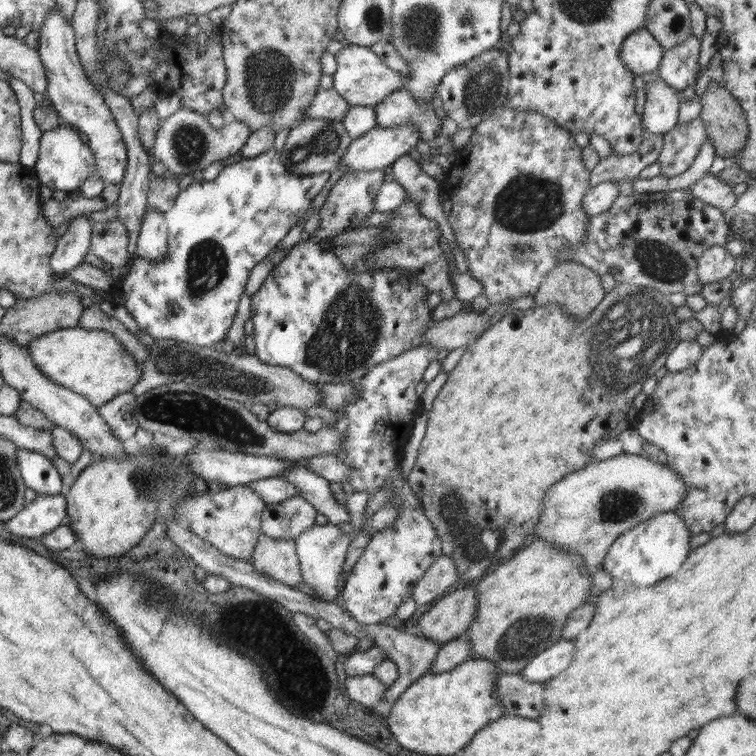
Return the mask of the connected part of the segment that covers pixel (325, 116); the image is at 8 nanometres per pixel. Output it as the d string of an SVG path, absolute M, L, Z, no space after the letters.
M320 88L302 120L342 121L350 107L333 88Z

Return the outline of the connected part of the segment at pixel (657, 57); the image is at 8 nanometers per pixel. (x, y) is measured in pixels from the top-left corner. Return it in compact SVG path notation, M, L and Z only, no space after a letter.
M645 27L630 33L622 42L622 61L636 75L658 70L664 52L658 40Z

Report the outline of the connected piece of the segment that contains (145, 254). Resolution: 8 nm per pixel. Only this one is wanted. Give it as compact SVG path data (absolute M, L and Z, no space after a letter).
M146 209L138 233L136 254L150 262L160 262L167 255L168 229L164 213Z

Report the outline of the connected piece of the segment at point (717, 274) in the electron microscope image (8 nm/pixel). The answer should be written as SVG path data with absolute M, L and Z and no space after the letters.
M725 246L708 247L697 263L698 278L703 284L726 279L736 268L736 260Z

